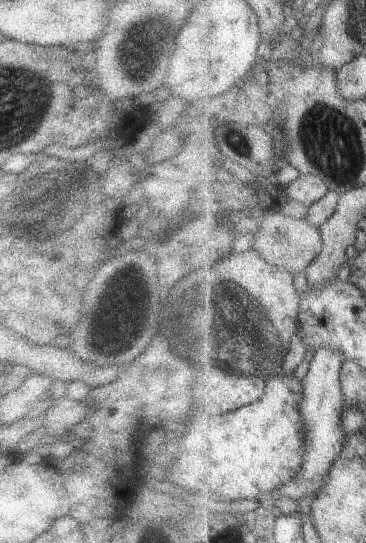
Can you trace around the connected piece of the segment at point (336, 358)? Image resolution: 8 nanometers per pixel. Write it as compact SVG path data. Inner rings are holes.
M335 348L320 349L314 359L311 361L310 369L302 381L303 383L303 427L307 428L307 453L304 459L302 470L290 482L284 483L284 486L279 488L282 497L291 498L292 500L304 500L317 492L320 492L327 483L329 474L334 468L336 461L341 457L343 450L347 444L347 433L343 416L345 415L346 396L343 393L342 373L343 366L346 363L346 356L343 352L336 352Z

